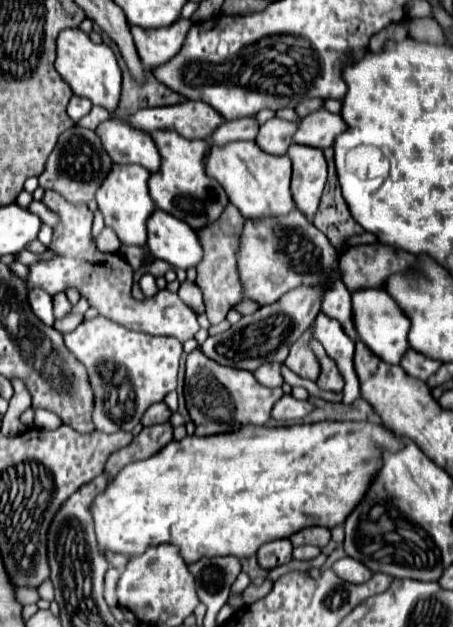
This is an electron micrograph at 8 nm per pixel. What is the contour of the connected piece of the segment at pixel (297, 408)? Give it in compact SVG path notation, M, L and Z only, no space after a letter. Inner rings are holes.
M281 396L271 410L271 418L273 420L301 420L309 412L313 412L313 404L309 404L309 400L301 402L301 400L295 400L293 396Z

